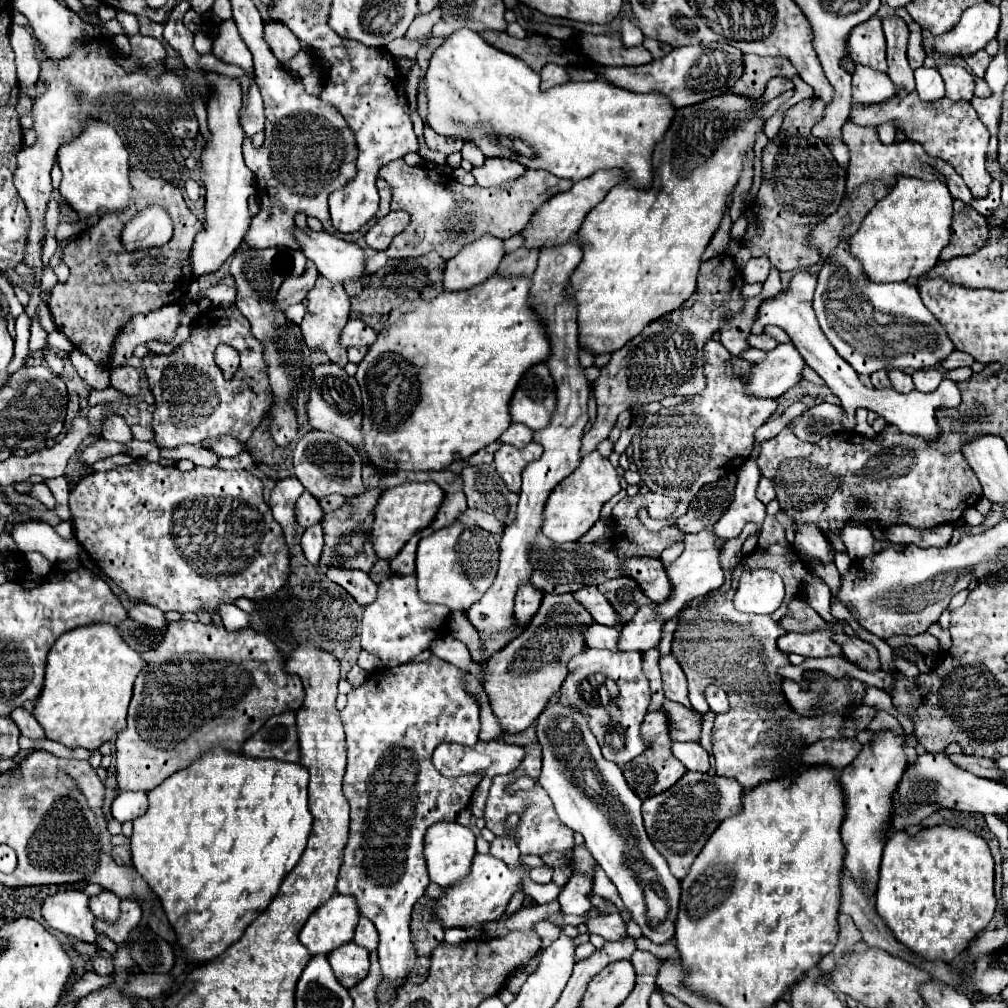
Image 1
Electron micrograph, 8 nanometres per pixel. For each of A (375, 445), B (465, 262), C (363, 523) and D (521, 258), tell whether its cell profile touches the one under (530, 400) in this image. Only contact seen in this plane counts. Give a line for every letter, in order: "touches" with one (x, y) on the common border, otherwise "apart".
A: touches (516, 388)
B: apart
C: apart
D: apart

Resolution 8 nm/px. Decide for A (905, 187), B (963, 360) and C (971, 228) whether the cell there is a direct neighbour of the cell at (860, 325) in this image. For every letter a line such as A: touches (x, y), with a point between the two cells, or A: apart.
A: touches (868, 276)
B: touches (946, 358)
C: apart

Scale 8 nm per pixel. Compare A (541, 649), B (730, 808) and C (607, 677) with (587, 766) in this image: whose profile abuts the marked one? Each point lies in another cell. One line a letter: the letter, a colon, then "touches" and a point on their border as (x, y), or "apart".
A: touches (540, 714)
B: touches (654, 846)
C: touches (591, 732)

